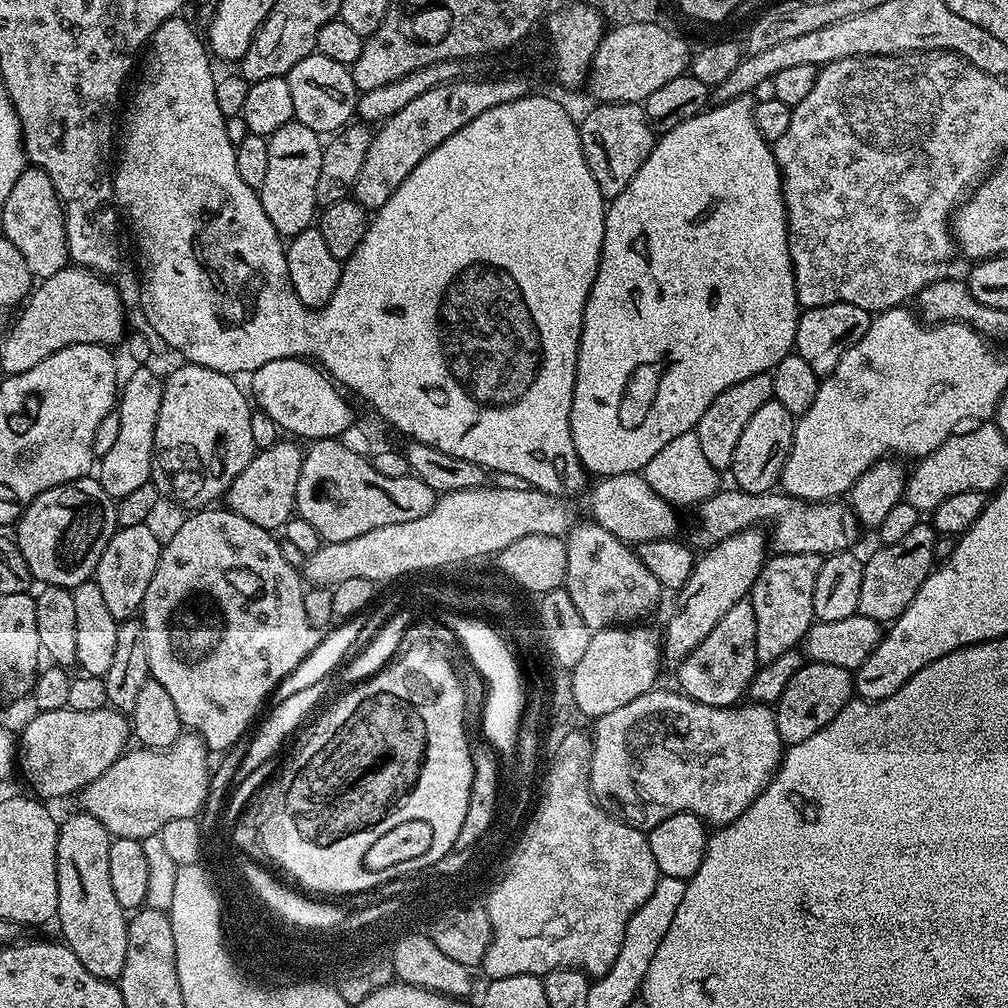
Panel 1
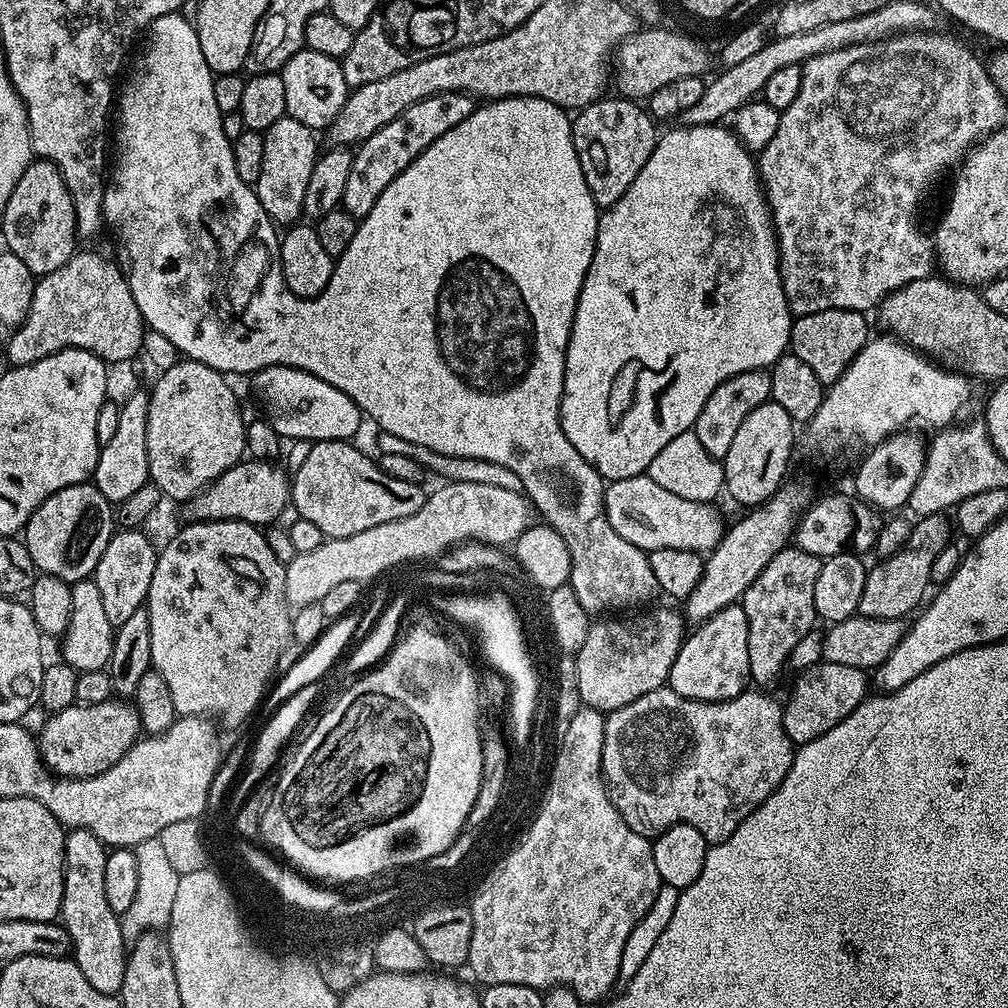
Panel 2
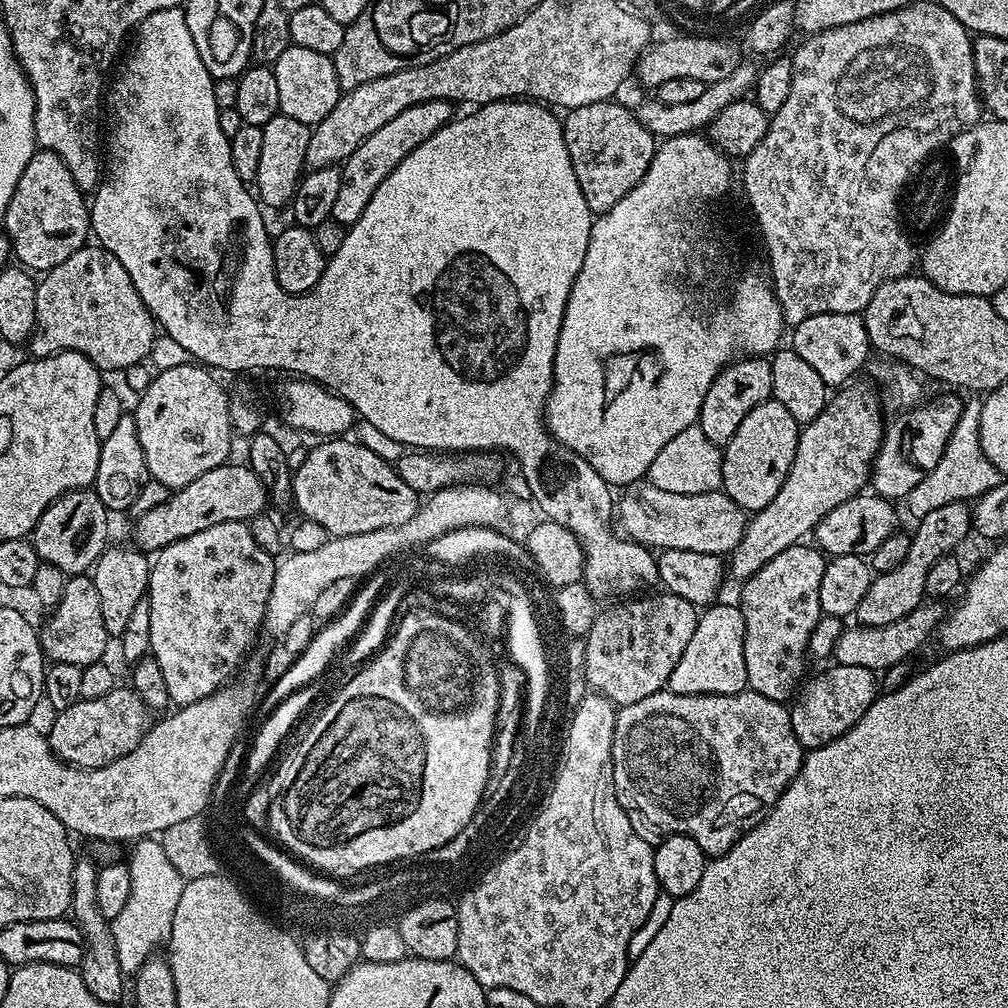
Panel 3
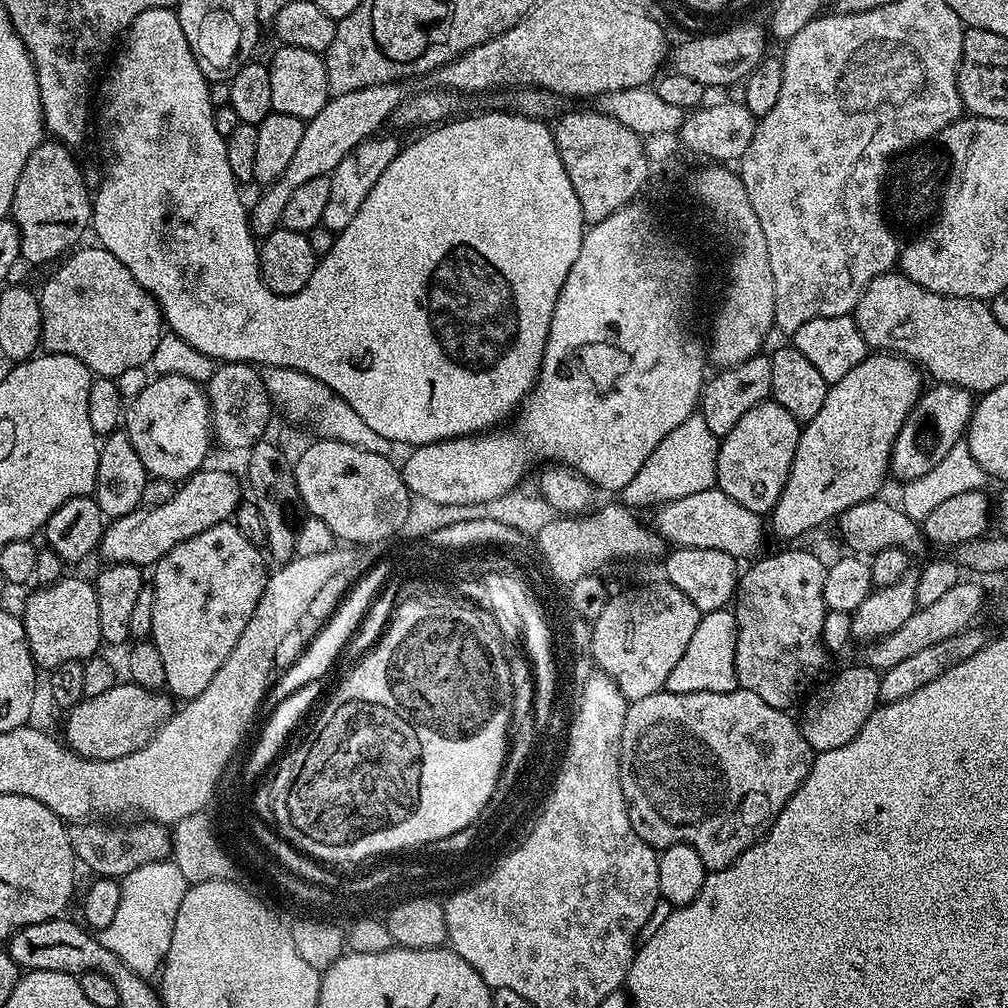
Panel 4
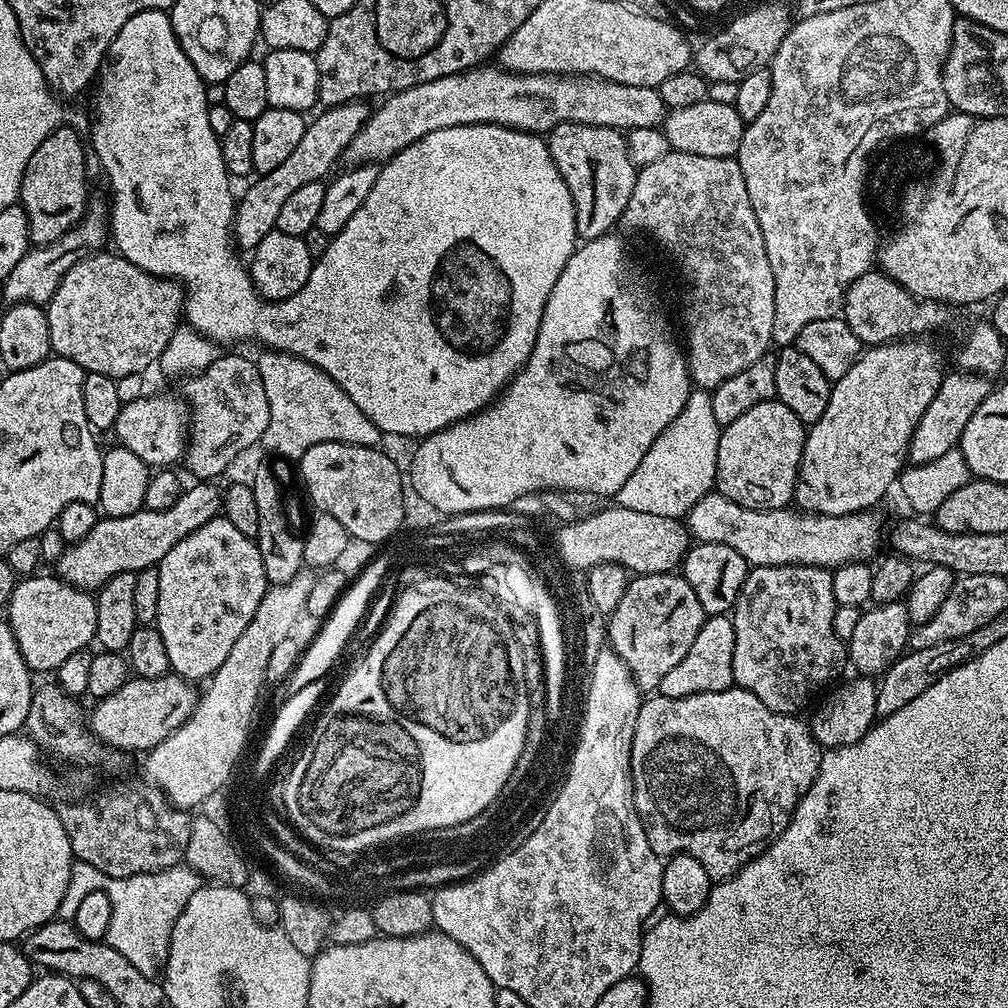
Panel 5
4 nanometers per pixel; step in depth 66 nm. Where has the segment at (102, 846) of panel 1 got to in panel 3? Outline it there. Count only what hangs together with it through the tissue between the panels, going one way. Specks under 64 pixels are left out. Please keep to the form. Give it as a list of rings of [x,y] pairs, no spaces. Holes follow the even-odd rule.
[[[77,859],[72,875],[72,907],[71,919],[80,927],[80,933],[84,939],[84,957],[80,960],[78,971],[82,982],[86,982],[86,990],[94,994],[102,1002],[110,1002],[113,1006],[119,1005],[119,1000],[126,996],[126,973],[118,962],[118,950],[114,946],[112,937],[112,925],[105,916],[100,913],[98,906],[98,886],[96,874],[98,868],[91,859]]]

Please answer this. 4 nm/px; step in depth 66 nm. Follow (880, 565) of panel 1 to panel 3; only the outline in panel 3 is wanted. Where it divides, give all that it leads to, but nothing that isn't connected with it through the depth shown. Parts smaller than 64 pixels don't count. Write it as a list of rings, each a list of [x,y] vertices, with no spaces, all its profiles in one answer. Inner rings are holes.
[[[950,502],[920,518],[916,526],[916,532],[911,533],[910,550],[906,550],[906,558],[898,562],[894,570],[873,575],[870,590],[866,590],[854,614],[857,625],[886,626],[886,622],[898,622],[898,618],[906,618],[910,610],[917,608],[926,596],[926,570],[930,570],[930,566],[938,562],[938,558],[955,553],[956,547],[970,536],[972,510],[967,503]]]

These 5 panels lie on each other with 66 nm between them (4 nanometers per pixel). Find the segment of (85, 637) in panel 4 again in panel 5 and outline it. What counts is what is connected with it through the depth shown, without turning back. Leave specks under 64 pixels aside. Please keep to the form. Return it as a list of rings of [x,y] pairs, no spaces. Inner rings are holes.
[[[33,574],[30,576],[25,576],[23,578],[17,579],[16,589],[10,594],[6,605],[6,619],[8,625],[12,628],[12,633],[14,638],[18,642],[20,647],[20,653],[22,658],[26,662],[26,666],[36,674],[39,672],[48,672],[48,674],[55,673],[58,666],[62,666],[62,662],[66,662],[66,658],[70,658],[70,654],[78,654],[79,652],[85,651],[89,647],[88,643],[91,645],[96,639],[96,627],[98,626],[98,610],[96,609],[96,597],[91,591],[85,590],[83,588],[76,588],[72,584],[67,584],[64,580],[61,580],[59,575],[51,574],[52,576],[40,576],[41,574]]]

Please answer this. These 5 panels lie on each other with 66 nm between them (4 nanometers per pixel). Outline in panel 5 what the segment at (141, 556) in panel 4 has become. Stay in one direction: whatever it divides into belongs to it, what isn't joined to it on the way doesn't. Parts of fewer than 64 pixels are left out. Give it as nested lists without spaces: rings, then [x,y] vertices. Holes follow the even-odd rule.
[[[196,482],[193,485],[193,488],[185,487],[181,491],[178,502],[174,502],[174,506],[170,506],[170,510],[158,510],[157,512],[141,510],[129,516],[104,516],[97,519],[94,530],[90,530],[90,534],[86,534],[86,538],[82,538],[77,544],[67,545],[60,560],[54,564],[60,579],[76,588],[98,590],[107,580],[118,574],[138,573],[143,568],[157,567],[160,560],[166,558],[166,554],[170,554],[170,550],[174,550],[174,546],[178,546],[178,542],[182,542],[182,538],[186,538],[186,534],[194,534],[194,530],[198,530],[198,526],[204,526],[206,522],[215,520],[221,515],[221,489],[216,489],[217,485],[212,482]]]

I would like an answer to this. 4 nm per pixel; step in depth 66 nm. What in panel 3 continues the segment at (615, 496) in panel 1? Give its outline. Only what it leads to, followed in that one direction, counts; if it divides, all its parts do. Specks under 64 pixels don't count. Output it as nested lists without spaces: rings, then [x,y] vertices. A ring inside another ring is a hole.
[[[637,482],[625,487],[623,492],[624,497],[618,500],[619,527],[627,539],[649,550],[669,548],[723,557],[742,542],[746,513],[722,490],[706,494],[670,494],[670,490],[658,490],[653,484]]]

